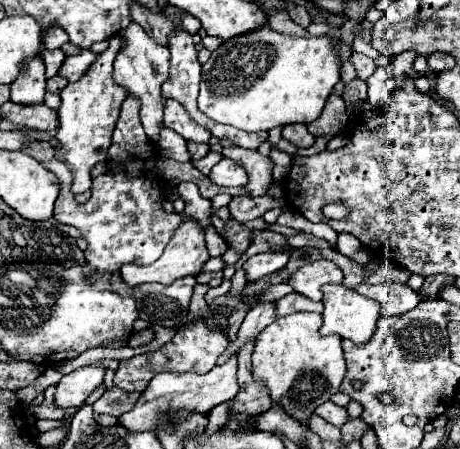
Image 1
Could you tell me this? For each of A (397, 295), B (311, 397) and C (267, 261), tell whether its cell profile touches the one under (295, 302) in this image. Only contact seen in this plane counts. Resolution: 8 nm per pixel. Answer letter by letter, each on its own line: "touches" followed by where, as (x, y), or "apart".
A: apart
B: touches (300, 311)
C: apart

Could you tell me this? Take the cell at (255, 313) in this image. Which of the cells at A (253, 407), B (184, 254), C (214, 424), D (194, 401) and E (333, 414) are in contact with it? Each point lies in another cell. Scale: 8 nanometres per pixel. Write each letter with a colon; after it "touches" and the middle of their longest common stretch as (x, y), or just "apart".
A: touches (244, 342)
B: apart
C: apart
D: touches (227, 357)
E: apart

